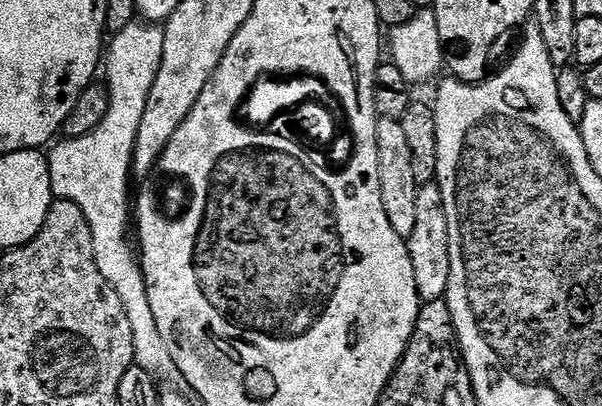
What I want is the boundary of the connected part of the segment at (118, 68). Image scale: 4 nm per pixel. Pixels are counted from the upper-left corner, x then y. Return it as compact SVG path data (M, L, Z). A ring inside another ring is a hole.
M141 20L127 24L127 28L123 28L108 39L107 49L103 54L103 78L105 74L104 81L109 92L107 116L103 116L101 123L91 132L87 132L87 136L58 141L48 151L47 157L54 199L79 204L79 208L83 208L83 216L87 216L87 224L91 224L95 264L99 264L99 272L103 272L103 280L107 280L107 284L111 284L111 288L119 292L119 300L123 300L123 312L127 312L127 320L131 324L131 340L135 340L134 363L148 374L152 374L154 379L162 383L165 381L165 384L173 388L181 388L185 386L185 378L179 372L175 360L171 360L171 352L167 352L167 344L155 324L155 315L151 312L151 300L147 300L147 284L141 271L141 263L135 257L134 247L133 250L129 247L131 234L129 178L131 179L133 169L133 149L135 140L139 136L139 123L143 120L143 111L147 108L147 96L151 96L151 84L155 84L155 76L159 76L159 64L163 64L164 39L165 31L160 25L146 24Z

